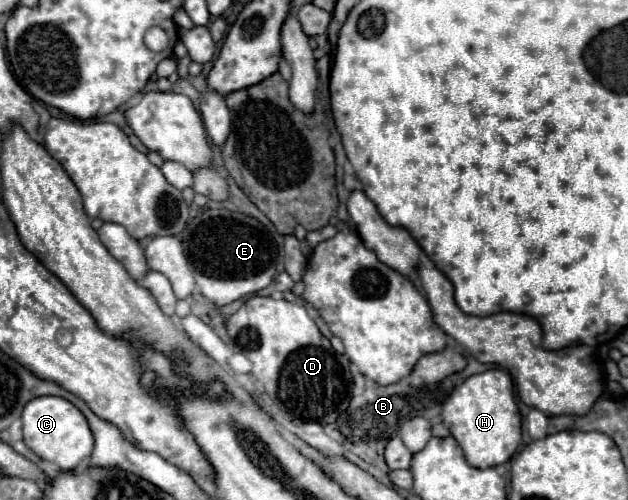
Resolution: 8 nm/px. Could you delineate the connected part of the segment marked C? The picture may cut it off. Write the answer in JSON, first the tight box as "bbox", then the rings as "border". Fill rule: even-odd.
{"bbox":[23,396,93,470],"border":[[[39,396],[27,402],[23,410],[23,440],[39,456],[55,462],[63,470],[73,470],[93,450],[93,434],[87,418],[77,406],[59,396]]]}

